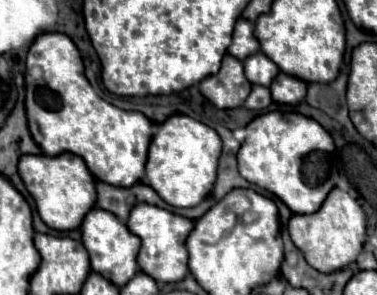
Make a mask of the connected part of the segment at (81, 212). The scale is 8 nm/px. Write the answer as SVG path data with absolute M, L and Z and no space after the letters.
M71 152L59 156L25 154L19 158L19 174L37 204L41 220L53 230L77 228L83 222L83 216L95 206L95 178L87 170L85 162Z

